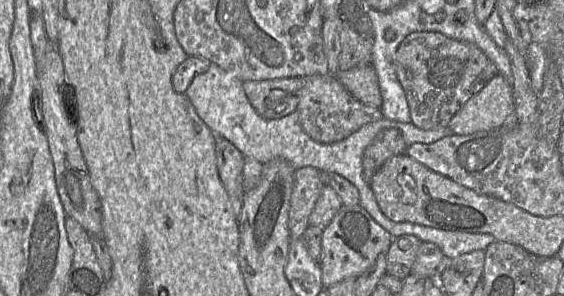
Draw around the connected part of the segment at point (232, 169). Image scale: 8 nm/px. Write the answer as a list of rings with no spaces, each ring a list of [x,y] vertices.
[[[215,133],[214,139],[218,174],[228,193],[239,226],[245,195],[242,185],[245,156],[222,135]]]

